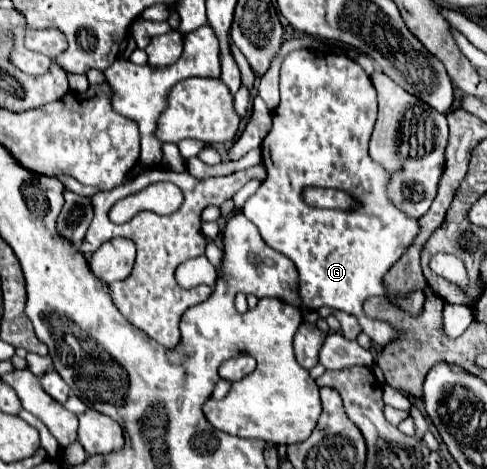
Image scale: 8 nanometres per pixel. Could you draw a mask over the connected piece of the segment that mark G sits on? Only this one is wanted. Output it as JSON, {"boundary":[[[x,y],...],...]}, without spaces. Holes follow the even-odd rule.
{"boundary":[[[296,49],[296,51],[290,51],[284,61],[282,61],[282,67],[280,67],[280,105],[274,109],[272,113],[272,119],[274,119],[274,125],[270,129],[270,133],[264,137],[262,141],[262,163],[266,167],[266,179],[262,181],[260,189],[244,203],[242,207],[242,213],[258,227],[260,231],[260,237],[264,239],[264,243],[268,247],[272,247],[274,251],[286,255],[288,259],[292,259],[292,263],[296,265],[296,271],[298,271],[298,295],[300,295],[300,309],[302,311],[318,311],[320,307],[332,307],[332,309],[340,309],[340,311],[346,311],[350,315],[354,315],[360,325],[362,325],[362,331],[380,347],[386,347],[388,343],[396,341],[400,337],[400,331],[396,327],[392,327],[388,321],[378,321],[378,319],[370,319],[364,315],[362,311],[362,303],[372,297],[372,295],[384,295],[382,291],[382,277],[388,273],[388,269],[406,253],[406,249],[412,245],[412,241],[416,239],[418,231],[420,231],[420,223],[416,217],[410,217],[406,215],[404,211],[400,211],[398,207],[394,207],[394,203],[388,199],[386,195],[386,187],[388,187],[388,181],[390,181],[390,173],[378,165],[376,161],[372,161],[372,157],[368,155],[368,143],[370,143],[370,135],[372,135],[372,129],[374,129],[374,123],[376,123],[376,109],[378,109],[378,101],[376,101],[376,89],[370,81],[370,77],[366,75],[366,71],[352,59],[344,57],[344,55],[328,55],[328,53],[322,53],[322,51],[316,51],[316,49]],[[306,187],[332,187],[332,189],[340,189],[344,193],[348,193],[354,201],[356,201],[356,209],[350,209],[350,211],[342,211],[342,209],[318,209],[318,207],[312,207],[304,201],[304,189]]]}

